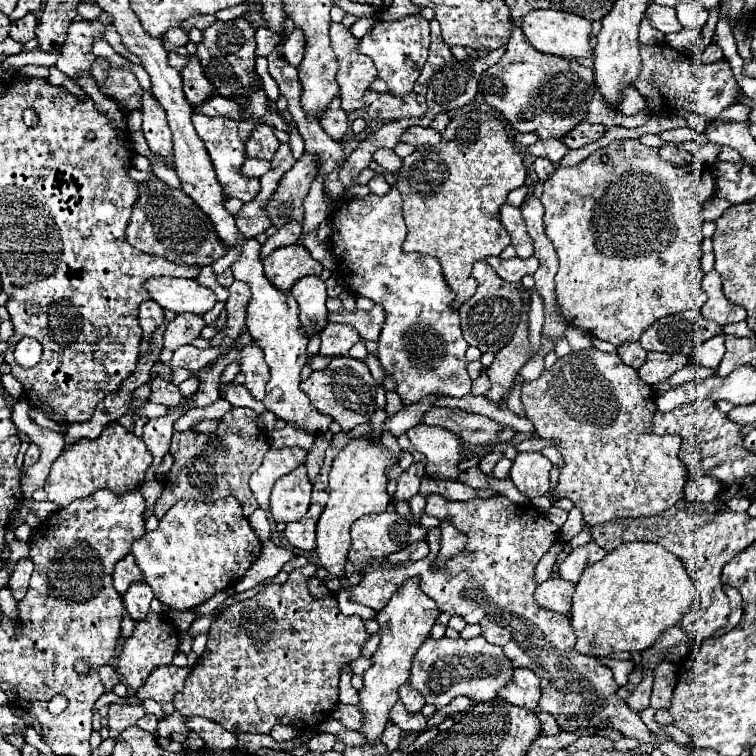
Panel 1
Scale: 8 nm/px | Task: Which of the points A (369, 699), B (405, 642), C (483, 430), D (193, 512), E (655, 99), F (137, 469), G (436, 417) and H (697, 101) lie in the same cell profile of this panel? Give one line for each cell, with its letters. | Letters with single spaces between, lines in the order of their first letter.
A B
C G
D
E H
F

